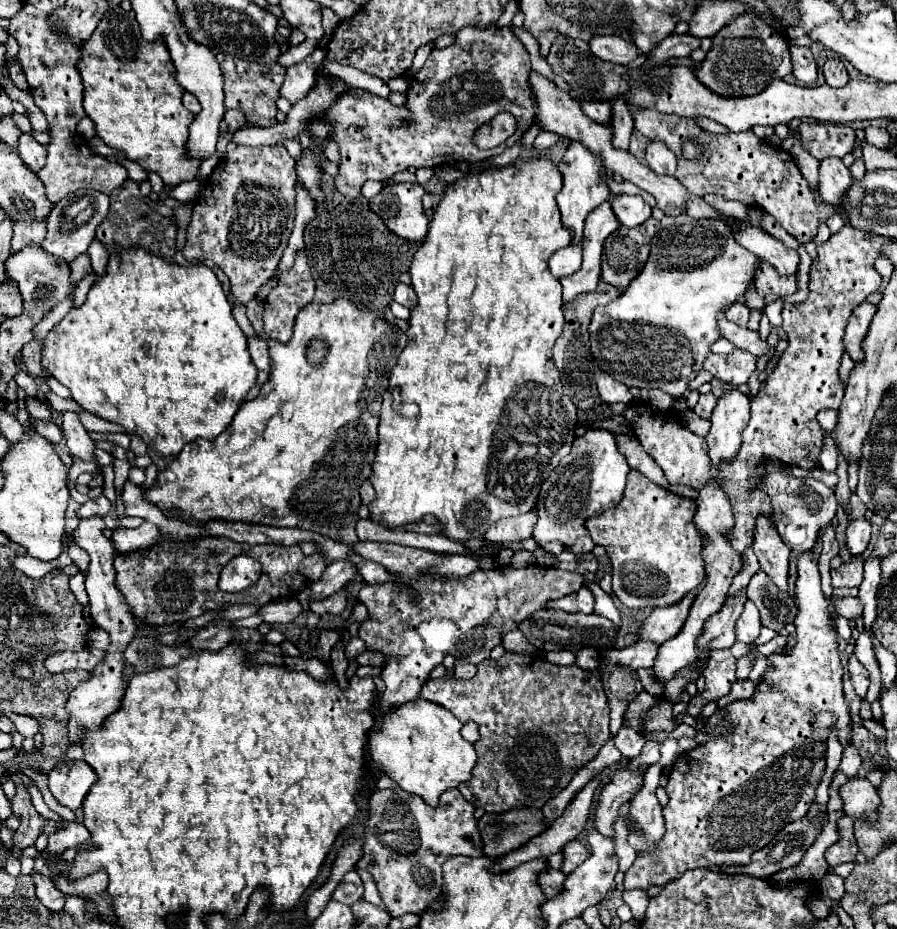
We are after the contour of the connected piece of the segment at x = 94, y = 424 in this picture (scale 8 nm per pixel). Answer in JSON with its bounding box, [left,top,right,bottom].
[79,410,125,433]

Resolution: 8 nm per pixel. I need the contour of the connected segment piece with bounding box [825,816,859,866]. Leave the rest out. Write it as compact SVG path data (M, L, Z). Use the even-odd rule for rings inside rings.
M849 816L839 820L839 834L841 834L841 840L825 852L825 860L829 866L837 866L841 862L851 862L851 860L855 860L855 856L859 852L855 838L853 838L853 820Z

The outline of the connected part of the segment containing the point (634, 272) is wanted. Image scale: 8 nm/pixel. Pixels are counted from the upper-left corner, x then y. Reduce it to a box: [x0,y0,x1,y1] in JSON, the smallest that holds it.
[601,218,659,292]

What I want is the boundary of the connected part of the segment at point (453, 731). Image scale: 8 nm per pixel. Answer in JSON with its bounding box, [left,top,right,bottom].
[369,700,477,804]

